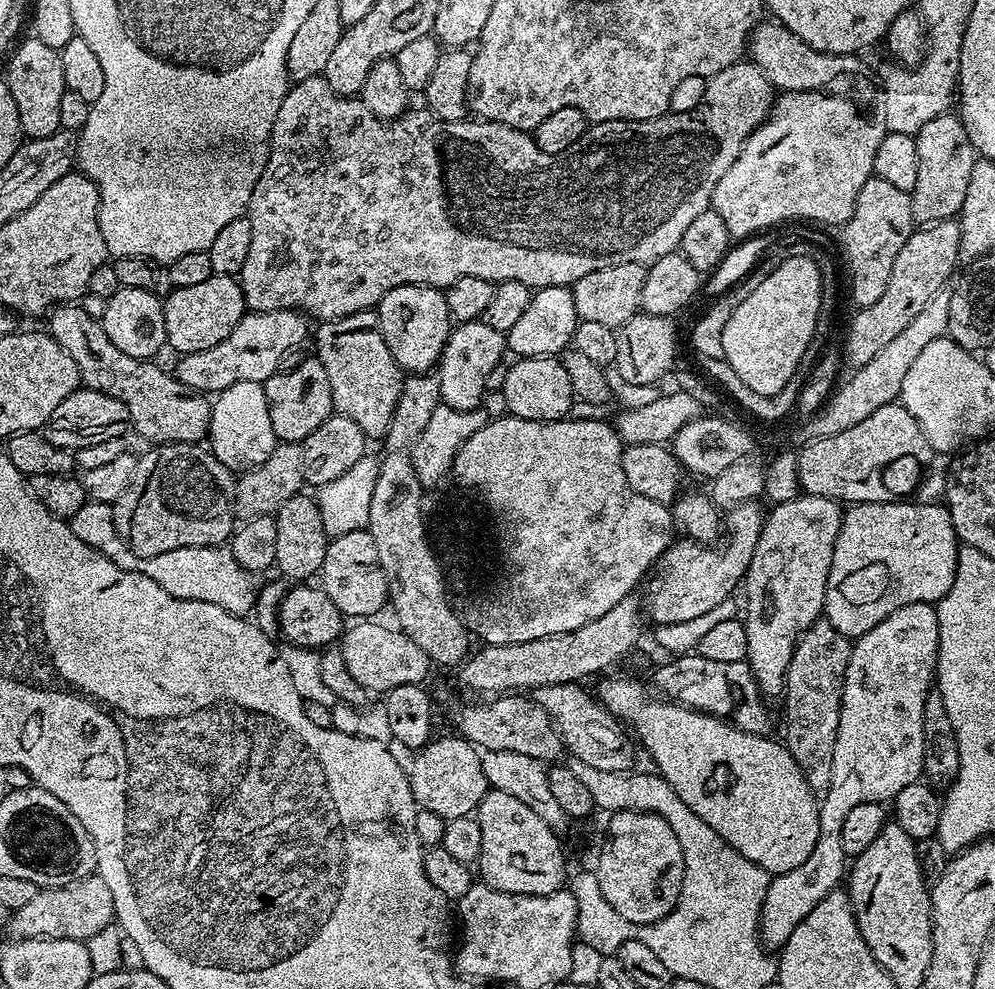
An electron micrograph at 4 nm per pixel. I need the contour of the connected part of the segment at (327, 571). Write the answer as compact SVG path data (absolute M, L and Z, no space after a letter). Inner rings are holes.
M356 528L341 536L329 539L326 558L320 567L319 587L324 589L326 598L338 606L345 618L372 618L389 603L386 574L378 562L378 549L374 538L367 530Z

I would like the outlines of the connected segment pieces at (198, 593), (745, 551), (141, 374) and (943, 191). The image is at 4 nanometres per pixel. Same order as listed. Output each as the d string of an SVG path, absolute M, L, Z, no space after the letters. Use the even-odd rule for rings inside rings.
M89 500L74 514L70 521L74 534L86 542L86 546L94 546L98 554L110 558L114 566L131 572L146 574L146 578L154 578L166 594L183 600L194 602L210 602L214 606L222 606L235 616L247 617L255 609L258 591L257 577L248 572L234 558L231 547L221 546L182 546L178 550L166 550L166 554L154 554L154 558L142 558L134 554L123 542L114 526L112 505L97 500Z
M756 502L737 504L727 513L727 531L729 528L736 533L721 548L705 546L691 538L677 539L667 548L654 571L647 577L648 593L642 596L643 611L647 619L649 616L653 620L653 625L690 622L690 618L698 618L714 610L718 602L729 599L732 591L741 587L764 529L766 512L758 505Z
M73 302L71 304L61 304L51 309L50 315L47 317L48 325L47 331L58 342L58 346L62 346L62 350L66 350L66 354L70 354L70 358L74 358L74 366L78 366L78 374L80 375L80 383L83 387L93 388L102 394L110 394L110 398L118 398L118 402L122 402L122 406L126 406L128 411L128 418L131 427L136 428L136 432L144 440L152 440L153 445L157 444L200 444L208 435L208 427L212 421L212 400L204 394L193 394L190 389L186 387L182 381L177 380L171 371L163 372L162 369L156 365L152 360L139 360L138 358L130 358L130 354L122 354L122 350L118 350L118 346L114 346L114 342L110 342L110 338L106 338L106 330L101 326L99 320L90 318L86 311L80 308L79 303Z
M938 114L915 133L918 150L918 182L914 182L912 214L921 225L927 226L937 220L959 217L962 202L966 202L966 186L970 186L970 174L974 170L978 153L964 129L959 115Z

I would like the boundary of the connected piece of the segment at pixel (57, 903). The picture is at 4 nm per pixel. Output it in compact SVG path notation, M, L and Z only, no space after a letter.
M99 874L70 882L61 888L42 888L26 906L8 916L8 928L13 937L22 940L78 940L88 941L113 923L116 911L110 886Z

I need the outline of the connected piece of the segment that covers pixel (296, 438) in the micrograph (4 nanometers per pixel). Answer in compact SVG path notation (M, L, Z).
M318 359L304 360L294 365L289 372L278 371L263 385L266 406L270 406L270 426L274 426L277 441L285 444L302 442L314 434L314 430L318 430L328 416L333 415L330 378L326 375L326 366L322 366Z

